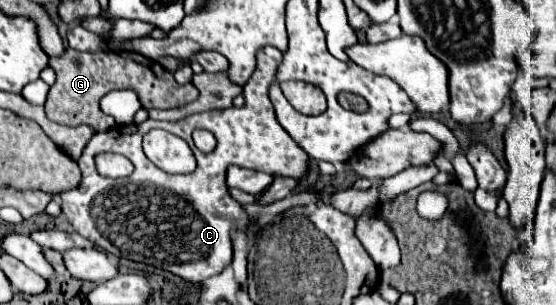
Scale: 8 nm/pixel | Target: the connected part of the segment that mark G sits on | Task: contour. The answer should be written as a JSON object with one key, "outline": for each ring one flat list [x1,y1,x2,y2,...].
{"outline":[[64,49,62,55,50,57,48,63,56,71,56,83,50,87,46,99,46,113,54,123,62,125,90,125,96,131,106,131,116,126,114,118,100,109,100,99,114,89,132,89,136,91,142,107,152,109,170,109,190,103,198,97,198,89,192,83,178,85,174,75,156,61,148,61,142,55,128,51,98,51,84,53,76,49]]}

